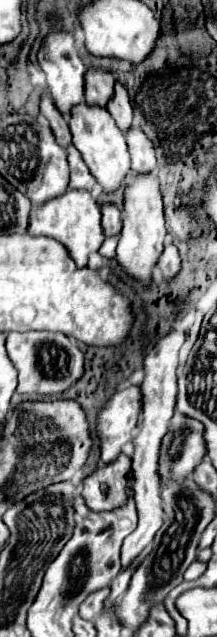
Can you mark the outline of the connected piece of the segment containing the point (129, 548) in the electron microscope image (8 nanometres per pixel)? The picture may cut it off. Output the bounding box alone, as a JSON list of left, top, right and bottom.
[122,330,186,570]

